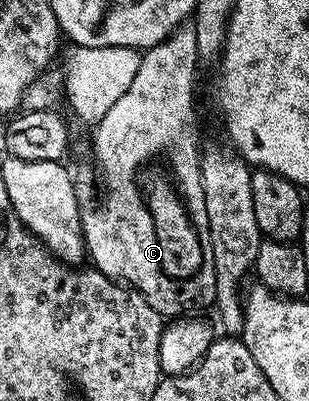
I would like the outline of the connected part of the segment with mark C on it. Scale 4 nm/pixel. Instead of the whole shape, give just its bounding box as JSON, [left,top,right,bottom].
[82,23,215,319]

